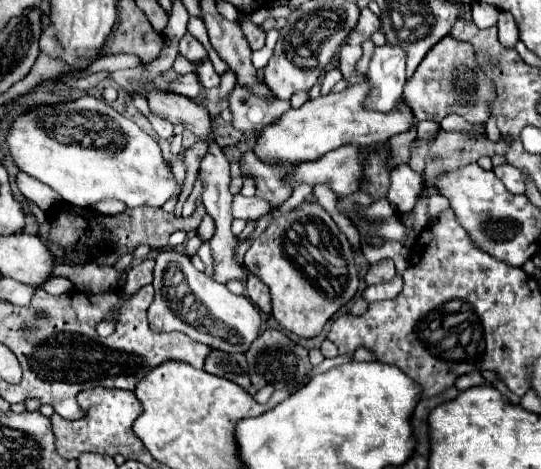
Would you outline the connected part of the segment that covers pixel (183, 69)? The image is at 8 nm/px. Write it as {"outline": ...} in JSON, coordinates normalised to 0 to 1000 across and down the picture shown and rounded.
{"outline":[[[331,115],[331,119],[323,124],[320,149],[323,149],[327,158],[335,158],[335,162],[338,162],[338,158],[346,158],[346,154],[360,154],[360,149],[364,149],[364,136],[360,136],[360,132],[349,132],[342,119],[335,119],[335,115]]]}

